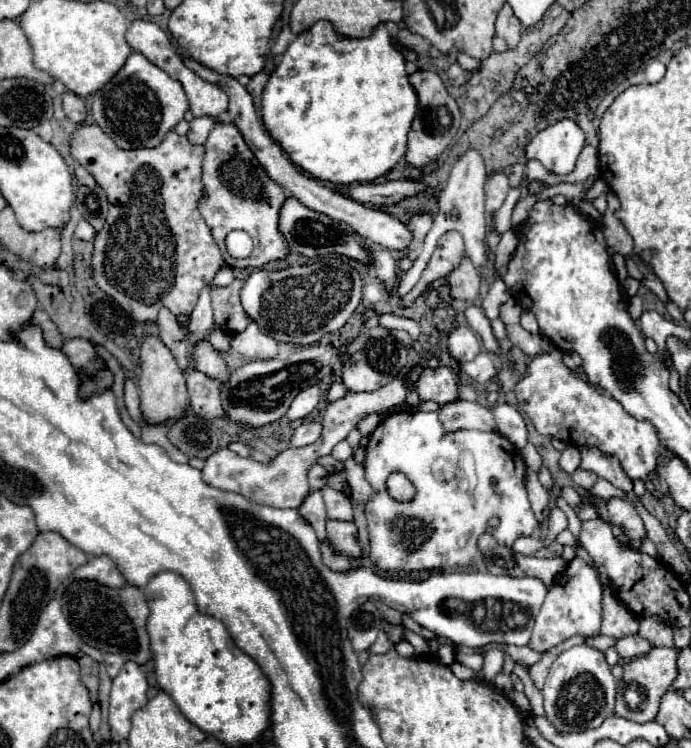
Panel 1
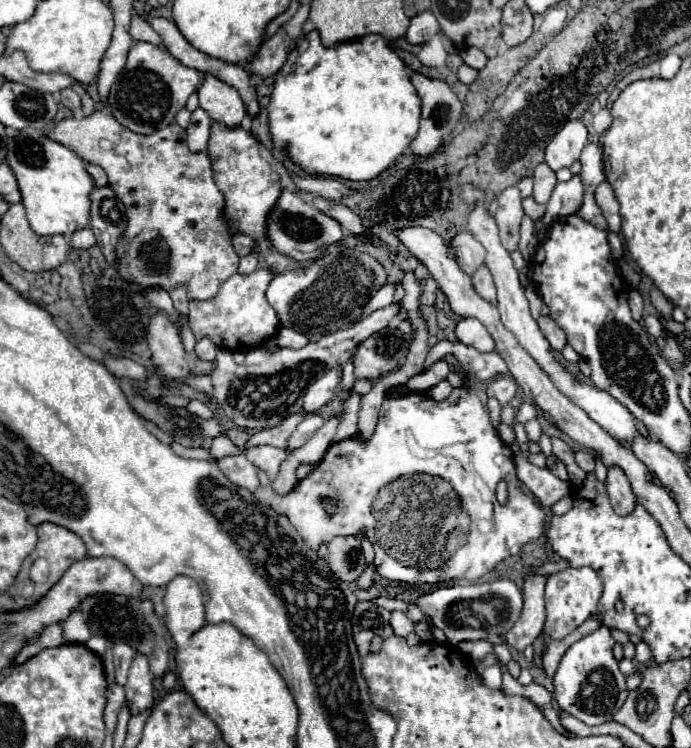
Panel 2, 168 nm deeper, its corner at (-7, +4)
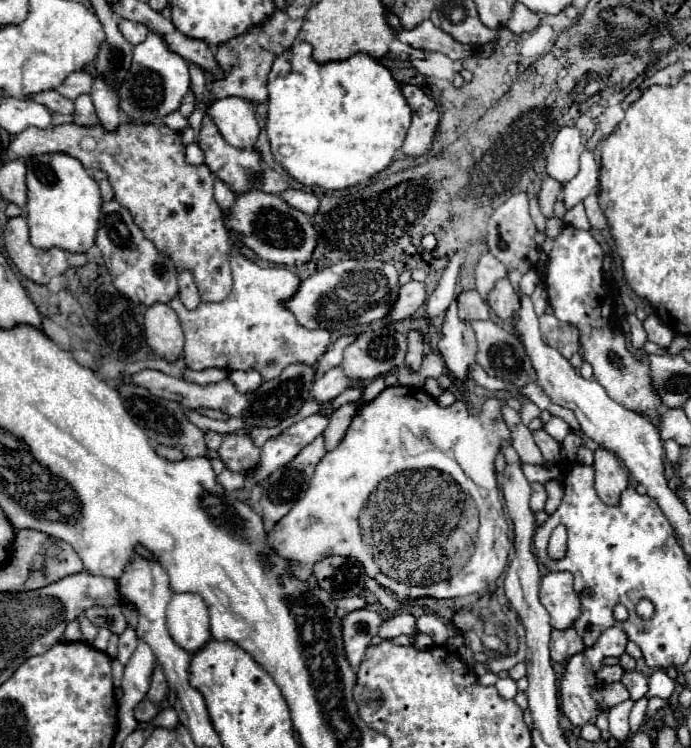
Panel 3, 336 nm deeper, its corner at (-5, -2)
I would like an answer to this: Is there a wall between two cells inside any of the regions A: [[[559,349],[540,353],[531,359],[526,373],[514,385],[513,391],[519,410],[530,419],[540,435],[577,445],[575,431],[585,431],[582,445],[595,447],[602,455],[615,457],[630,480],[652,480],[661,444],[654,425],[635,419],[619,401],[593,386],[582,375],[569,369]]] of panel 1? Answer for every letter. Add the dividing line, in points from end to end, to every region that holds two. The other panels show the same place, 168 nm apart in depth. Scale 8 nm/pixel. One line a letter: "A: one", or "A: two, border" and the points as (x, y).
A: one

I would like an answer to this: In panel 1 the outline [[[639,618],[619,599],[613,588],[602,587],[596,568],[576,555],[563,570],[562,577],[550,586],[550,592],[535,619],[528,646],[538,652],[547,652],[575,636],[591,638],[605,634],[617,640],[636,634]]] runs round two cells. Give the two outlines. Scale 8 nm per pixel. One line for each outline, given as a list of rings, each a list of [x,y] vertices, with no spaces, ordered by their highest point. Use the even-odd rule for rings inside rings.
[[[576,555],[563,570],[562,577],[550,586],[550,592],[535,619],[528,646],[538,652],[547,652],[570,637],[599,635],[603,620],[603,591],[596,568]]]
[[[613,588],[603,591],[603,620],[600,634],[619,639],[626,635],[636,634],[639,627],[639,616],[627,608],[619,599]]]

